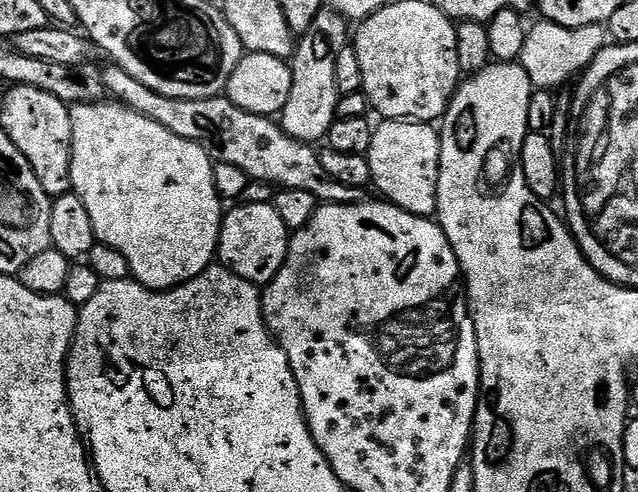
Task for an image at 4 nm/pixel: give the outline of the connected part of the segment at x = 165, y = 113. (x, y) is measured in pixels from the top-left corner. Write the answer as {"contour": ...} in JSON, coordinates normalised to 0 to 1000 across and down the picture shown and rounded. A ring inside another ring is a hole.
{"contour":[[[172,134],[160,140],[161,175],[174,187],[182,205],[191,207],[210,228],[227,240],[240,240],[240,248],[252,248],[259,264],[277,272],[284,280],[296,280],[296,289],[309,289],[309,297],[331,315],[332,327],[359,337],[371,337],[384,346],[384,354],[409,374],[436,378],[439,384],[464,382],[491,394],[495,409],[514,415],[567,415],[572,407],[571,384],[541,378],[528,370],[503,337],[500,309],[486,293],[462,285],[423,236],[404,236],[378,224],[357,203],[354,193],[335,195],[321,203],[285,203],[265,199],[259,191],[246,191],[234,183],[215,159],[208,159],[194,138]]]}

